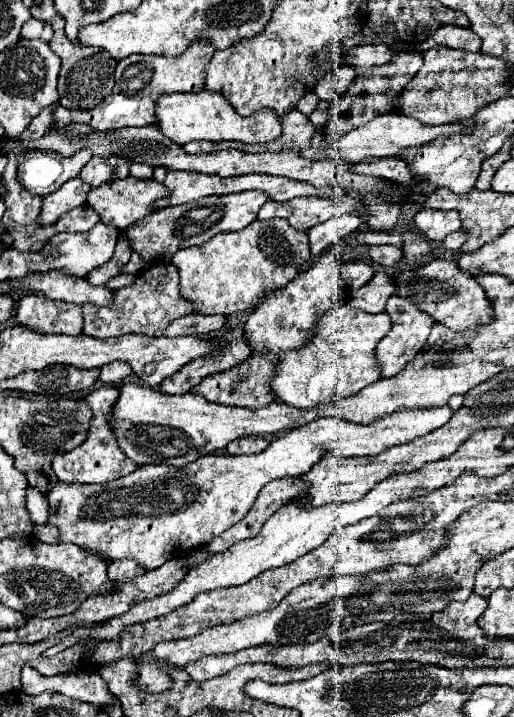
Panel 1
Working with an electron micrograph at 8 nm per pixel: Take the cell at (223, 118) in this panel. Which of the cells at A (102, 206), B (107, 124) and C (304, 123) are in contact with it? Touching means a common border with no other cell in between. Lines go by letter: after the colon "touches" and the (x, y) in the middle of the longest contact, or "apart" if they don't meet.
A: apart
B: touches (169, 93)
C: touches (281, 131)

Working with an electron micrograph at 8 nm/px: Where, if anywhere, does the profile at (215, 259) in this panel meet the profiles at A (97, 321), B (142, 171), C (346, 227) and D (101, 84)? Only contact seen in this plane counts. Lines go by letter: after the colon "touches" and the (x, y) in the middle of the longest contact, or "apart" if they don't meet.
A: touches (179, 288)
B: apart
C: touches (309, 245)
D: apart

